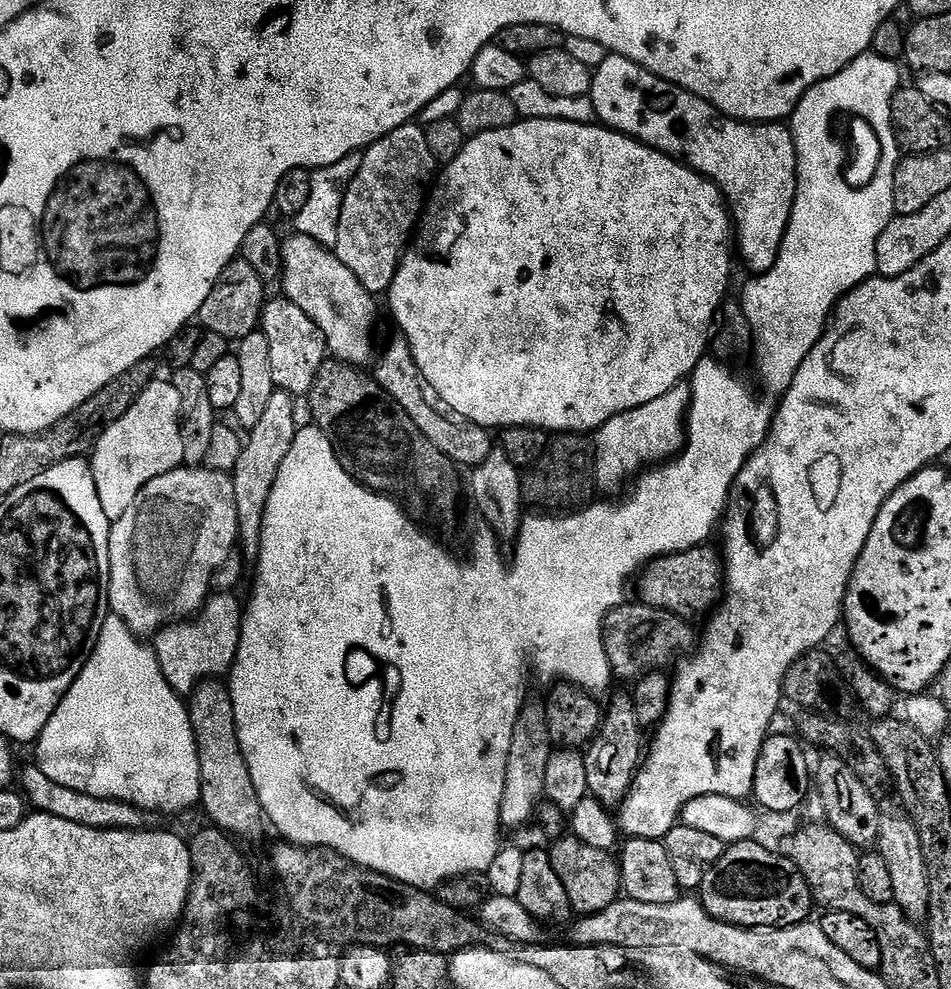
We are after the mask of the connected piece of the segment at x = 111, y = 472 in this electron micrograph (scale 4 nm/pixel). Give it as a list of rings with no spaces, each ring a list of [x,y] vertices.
[[[157,378],[142,390],[142,394],[114,422],[96,439],[96,446],[90,453],[90,463],[94,474],[94,486],[98,486],[98,499],[102,501],[102,511],[106,513],[106,518],[115,521],[130,510],[130,505],[134,503],[134,498],[150,483],[154,478],[166,474],[170,470],[181,467],[184,464],[184,451],[182,450],[182,430],[180,429],[180,410],[182,408],[181,399],[178,398],[178,390],[167,379]]]

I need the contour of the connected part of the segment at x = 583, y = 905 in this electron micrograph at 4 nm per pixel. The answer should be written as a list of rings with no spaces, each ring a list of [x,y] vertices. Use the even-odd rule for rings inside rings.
[[[571,834],[557,839],[551,846],[553,848],[550,848],[550,855],[554,871],[558,874],[566,895],[570,897],[570,906],[577,917],[592,916],[621,899],[620,866],[617,857],[608,853],[611,851],[582,842]]]

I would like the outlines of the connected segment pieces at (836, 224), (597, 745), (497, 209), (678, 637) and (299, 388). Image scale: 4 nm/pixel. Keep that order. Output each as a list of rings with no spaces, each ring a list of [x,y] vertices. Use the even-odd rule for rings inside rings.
[[[874,51],[864,52],[829,80],[819,80],[791,114],[790,127],[796,143],[796,205],[774,266],[752,278],[744,288],[742,299],[746,318],[755,324],[756,364],[760,367],[765,390],[775,398],[783,397],[794,382],[794,374],[798,374],[810,350],[823,338],[841,298],[877,275],[876,243],[896,215],[894,174],[902,159],[902,149],[892,129],[892,95],[902,84],[900,67],[897,61],[882,58]],[[840,108],[860,112],[860,116],[868,116],[868,120],[880,128],[880,136],[884,136],[884,168],[880,168],[880,180],[876,180],[880,188],[868,188],[868,192],[848,192],[848,188],[844,188],[844,180],[840,180],[840,148],[836,148],[836,140],[828,136],[828,120],[832,120],[832,112],[840,112]]]
[[[626,692],[616,695],[605,707],[599,732],[584,752],[589,795],[607,808],[619,807],[632,786],[644,752],[642,735],[631,695]]]
[[[521,119],[508,128],[490,130],[486,134],[471,137],[458,154],[458,158],[454,158],[450,163],[443,165],[442,171],[427,197],[426,207],[418,221],[418,227],[415,229],[404,257],[400,259],[400,265],[394,274],[394,282],[388,287],[386,299],[388,299],[389,306],[392,307],[392,316],[396,319],[397,326],[404,331],[402,333],[403,339],[406,341],[408,349],[411,350],[413,358],[416,359],[418,370],[422,370],[426,382],[430,382],[433,393],[439,396],[447,408],[452,408],[458,414],[470,418],[475,424],[481,424],[483,428],[489,430],[538,428],[547,430],[552,434],[592,434],[603,424],[610,422],[610,418],[614,418],[626,410],[646,406],[646,402],[654,402],[654,398],[662,398],[662,394],[666,394],[677,384],[685,383],[696,371],[698,362],[705,359],[707,352],[704,351],[708,348],[708,340],[710,344],[708,327],[711,326],[712,319],[715,316],[717,319],[718,313],[726,300],[724,295],[727,294],[728,283],[732,280],[732,256],[734,260],[734,225],[728,206],[724,203],[724,196],[720,193],[720,187],[712,180],[704,177],[701,172],[696,172],[689,168],[687,164],[681,164],[680,161],[646,146],[641,140],[633,140],[630,136],[613,132],[611,128],[603,127],[596,122],[575,124],[565,120]]]
[[[626,602],[610,610],[604,620],[604,649],[613,677],[620,679],[621,676],[627,682],[632,682],[653,670],[667,669],[668,663],[671,665],[677,657],[689,651],[687,648],[692,636],[688,628],[689,625],[680,617],[639,602]]]
[[[277,298],[265,303],[258,328],[270,346],[270,366],[277,389],[293,398],[307,397],[318,378],[318,370],[326,362],[326,345],[318,326],[294,302]]]

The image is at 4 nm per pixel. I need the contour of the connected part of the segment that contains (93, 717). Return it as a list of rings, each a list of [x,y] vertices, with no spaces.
[[[111,614],[104,619],[100,637],[86,662],[86,666],[82,666],[78,678],[62,698],[58,710],[54,710],[50,722],[46,722],[46,730],[42,730],[39,741],[35,745],[35,748],[37,747],[36,756],[40,759],[37,760],[38,766],[44,771],[46,778],[58,782],[58,786],[68,786],[70,790],[78,790],[82,794],[90,794],[94,798],[110,798],[118,802],[126,802],[134,805],[135,808],[143,808],[148,814],[152,814],[152,812],[184,812],[187,808],[192,807],[195,809],[200,802],[200,763],[198,762],[194,730],[190,726],[190,718],[188,717],[188,705],[172,689],[170,682],[166,682],[166,678],[162,674],[162,666],[158,666],[155,651],[149,645],[147,648],[144,644],[147,643],[141,637],[134,635],[124,620],[119,620],[118,617]]]

